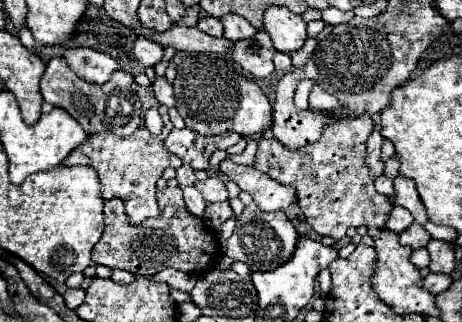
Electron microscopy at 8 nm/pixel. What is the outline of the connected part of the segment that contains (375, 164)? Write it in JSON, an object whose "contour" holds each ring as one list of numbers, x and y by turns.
{"contour":[[377,119,375,129,373,129,373,133,369,135,369,141,367,141,367,165,373,171,373,177,379,177,383,173,383,167,385,167,385,163,381,161,381,145,383,145,381,123]]}

